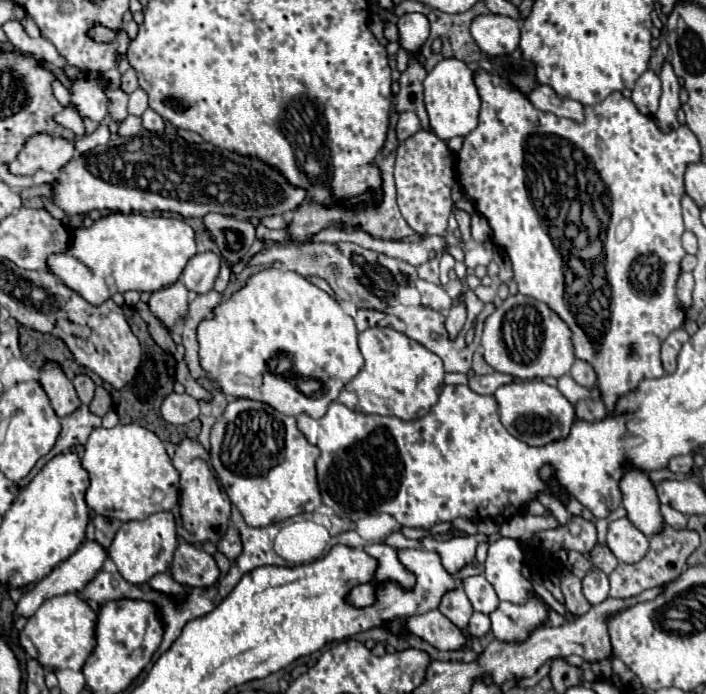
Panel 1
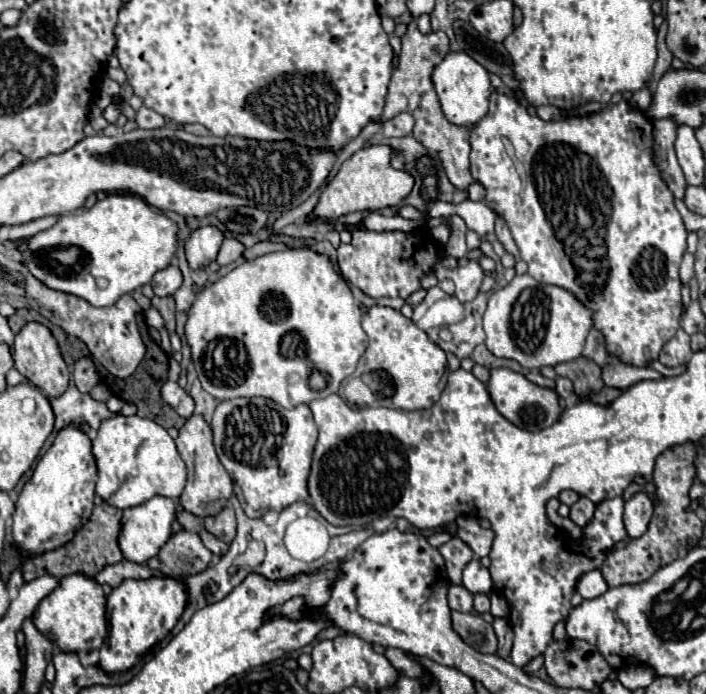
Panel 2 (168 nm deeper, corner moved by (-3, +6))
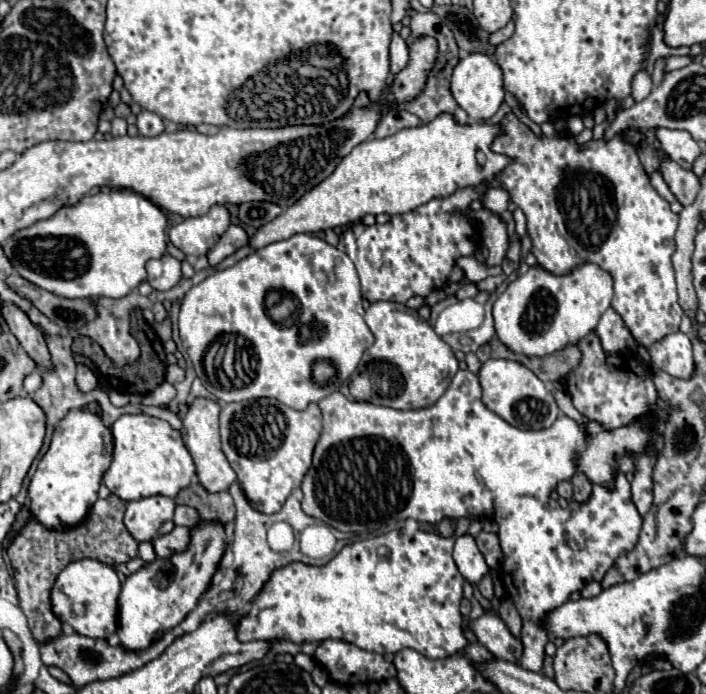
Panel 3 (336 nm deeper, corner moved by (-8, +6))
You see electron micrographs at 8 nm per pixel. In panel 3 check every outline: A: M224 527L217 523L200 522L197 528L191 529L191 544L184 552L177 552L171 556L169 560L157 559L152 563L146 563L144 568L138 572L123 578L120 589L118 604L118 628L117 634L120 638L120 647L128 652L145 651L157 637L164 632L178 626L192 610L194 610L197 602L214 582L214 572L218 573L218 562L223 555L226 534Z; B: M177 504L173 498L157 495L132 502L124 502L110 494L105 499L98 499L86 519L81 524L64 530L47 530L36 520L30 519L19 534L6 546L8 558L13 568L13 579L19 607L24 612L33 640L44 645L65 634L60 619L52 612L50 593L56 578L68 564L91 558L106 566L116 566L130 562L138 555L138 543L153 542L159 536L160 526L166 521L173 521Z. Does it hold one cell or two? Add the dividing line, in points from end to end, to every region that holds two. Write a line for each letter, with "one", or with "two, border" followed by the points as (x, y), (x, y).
A: one
B: two, border (127, 503), (122, 522), (131, 537), (138, 542)

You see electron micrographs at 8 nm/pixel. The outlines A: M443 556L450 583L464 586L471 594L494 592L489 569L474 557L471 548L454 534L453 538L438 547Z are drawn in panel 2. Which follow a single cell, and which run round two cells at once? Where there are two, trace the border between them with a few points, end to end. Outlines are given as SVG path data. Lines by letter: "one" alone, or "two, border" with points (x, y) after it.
A: two, border (473, 556), (462, 568), (462, 584)

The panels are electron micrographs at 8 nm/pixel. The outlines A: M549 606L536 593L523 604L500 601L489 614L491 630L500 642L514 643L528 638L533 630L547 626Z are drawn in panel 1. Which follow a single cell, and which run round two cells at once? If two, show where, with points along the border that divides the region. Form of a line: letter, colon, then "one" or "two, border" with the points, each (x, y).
A: one

